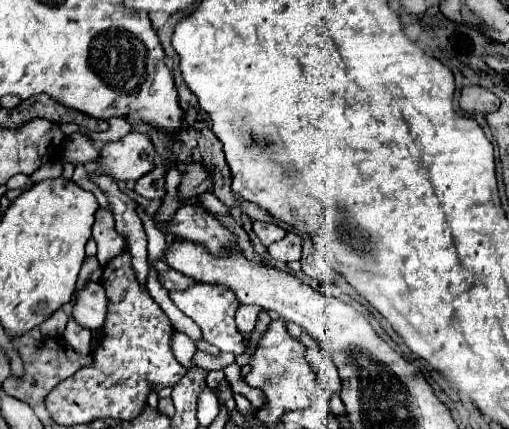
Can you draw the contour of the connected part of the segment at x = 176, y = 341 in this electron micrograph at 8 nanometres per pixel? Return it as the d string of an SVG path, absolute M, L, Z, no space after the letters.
M174 331L174 335L172 335L172 351L174 351L176 359L178 359L186 369L192 367L192 355L196 353L196 347L194 347L194 341L192 341L190 337L186 337L186 335L180 333L180 331Z

